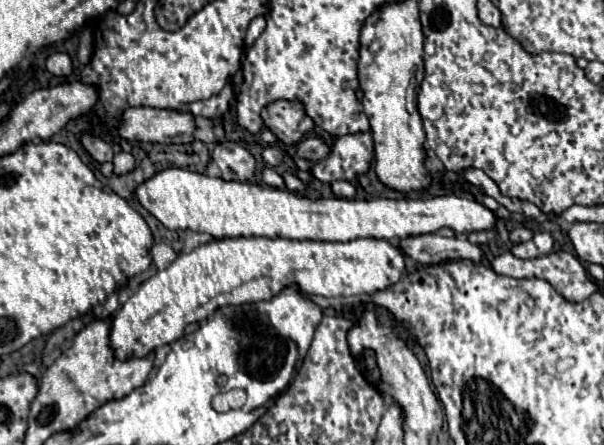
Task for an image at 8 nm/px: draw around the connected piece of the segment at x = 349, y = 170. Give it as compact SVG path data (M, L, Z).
M369 131L339 135L333 139L329 157L315 163L309 173L323 183L331 183L337 179L353 181L355 177L365 175L371 169L373 153L375 145Z

